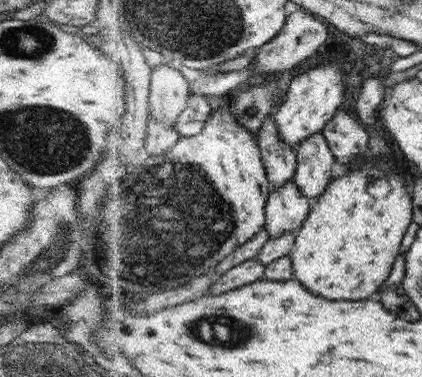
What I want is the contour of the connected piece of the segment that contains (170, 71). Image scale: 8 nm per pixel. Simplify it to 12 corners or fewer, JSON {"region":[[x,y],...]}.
{"region":[[153,70],[153,117],[175,129],[193,94],[184,72]]}

